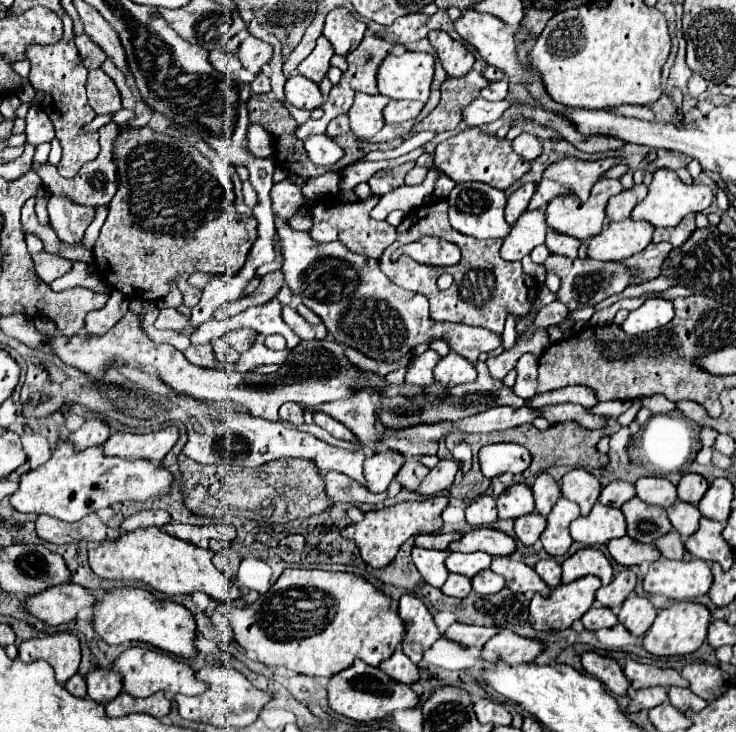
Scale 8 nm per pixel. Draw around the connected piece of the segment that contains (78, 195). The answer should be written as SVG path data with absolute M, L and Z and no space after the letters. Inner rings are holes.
M115 122L103 126L103 128L99 130L99 136L101 136L101 140L99 140L99 142L101 142L101 152L99 152L99 156L97 156L93 162L85 164L85 166L81 168L81 172L79 172L75 178L71 178L71 180L61 178L61 176L57 174L57 168L51 166L51 164L41 166L41 168L37 170L37 174L41 176L43 184L51 190L51 194L65 194L65 196L69 196L69 198L71 198L73 202L77 202L77 204L109 204L111 198L113 198L115 192L117 192L117 166L115 166L115 162L113 162L113 140L117 138L117 134L119 134L119 128L117 128Z

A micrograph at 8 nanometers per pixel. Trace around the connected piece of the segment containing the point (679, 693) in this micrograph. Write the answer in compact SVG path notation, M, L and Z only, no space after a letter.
M669 688L669 702L677 708L677 710L681 710L681 712L687 712L687 710L693 710L693 712L701 712L705 706L707 706L707 702L705 700L701 700L699 696L695 696L689 688Z

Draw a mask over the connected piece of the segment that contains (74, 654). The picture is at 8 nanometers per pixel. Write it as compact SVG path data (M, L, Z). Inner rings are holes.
M55 634L45 638L31 638L21 642L19 646L21 662L45 660L53 666L57 682L67 682L79 668L81 648L79 638L75 634Z

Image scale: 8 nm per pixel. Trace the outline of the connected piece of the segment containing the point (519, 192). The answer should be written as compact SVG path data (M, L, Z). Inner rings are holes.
M523 184L521 188L517 188L509 198L507 198L507 206L505 206L505 220L513 226L517 222L517 218L527 210L527 204L531 200L535 192L535 184Z

